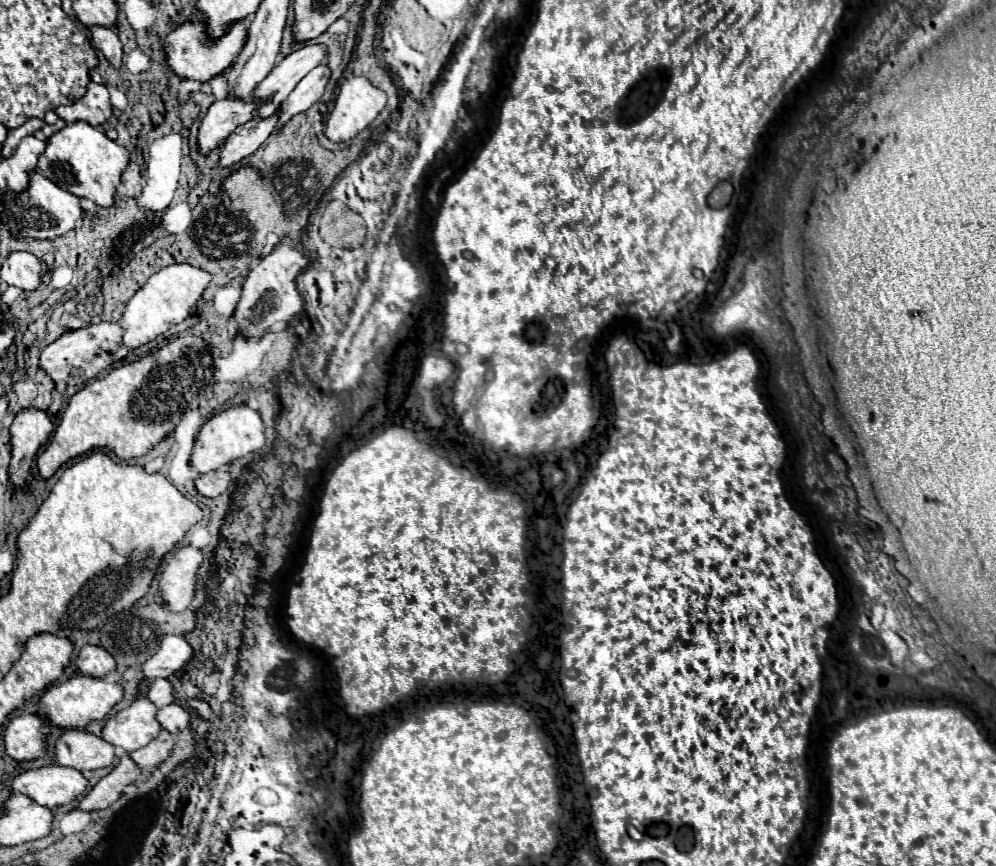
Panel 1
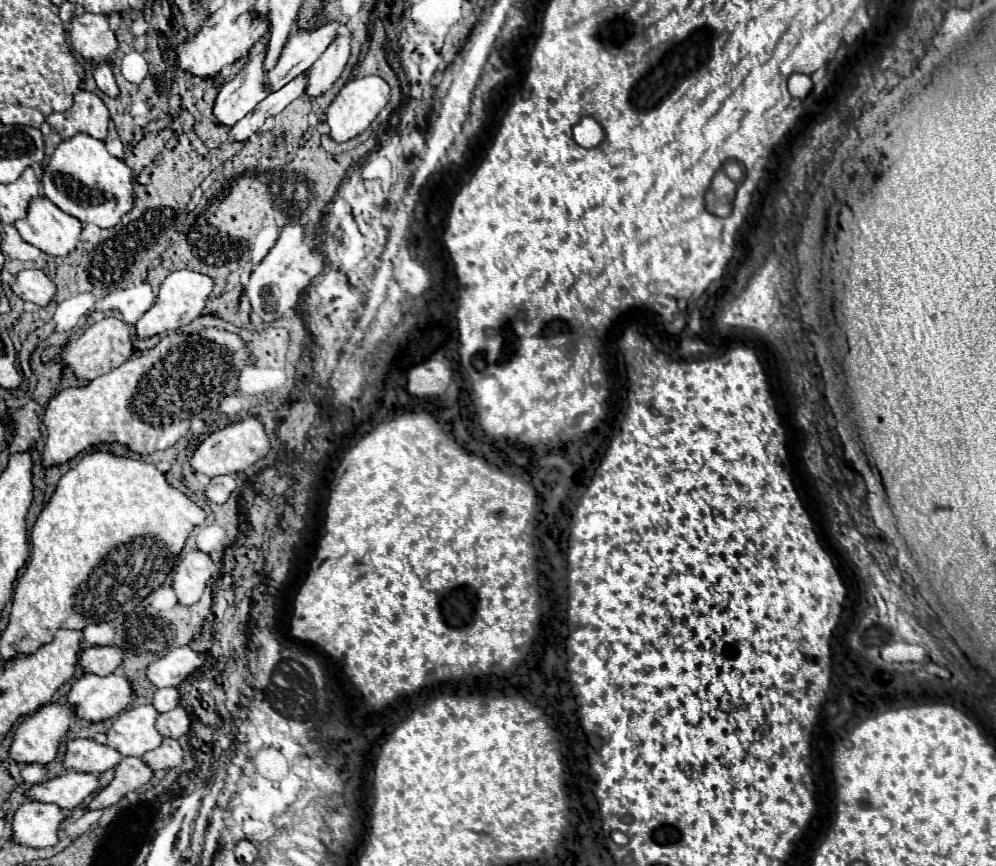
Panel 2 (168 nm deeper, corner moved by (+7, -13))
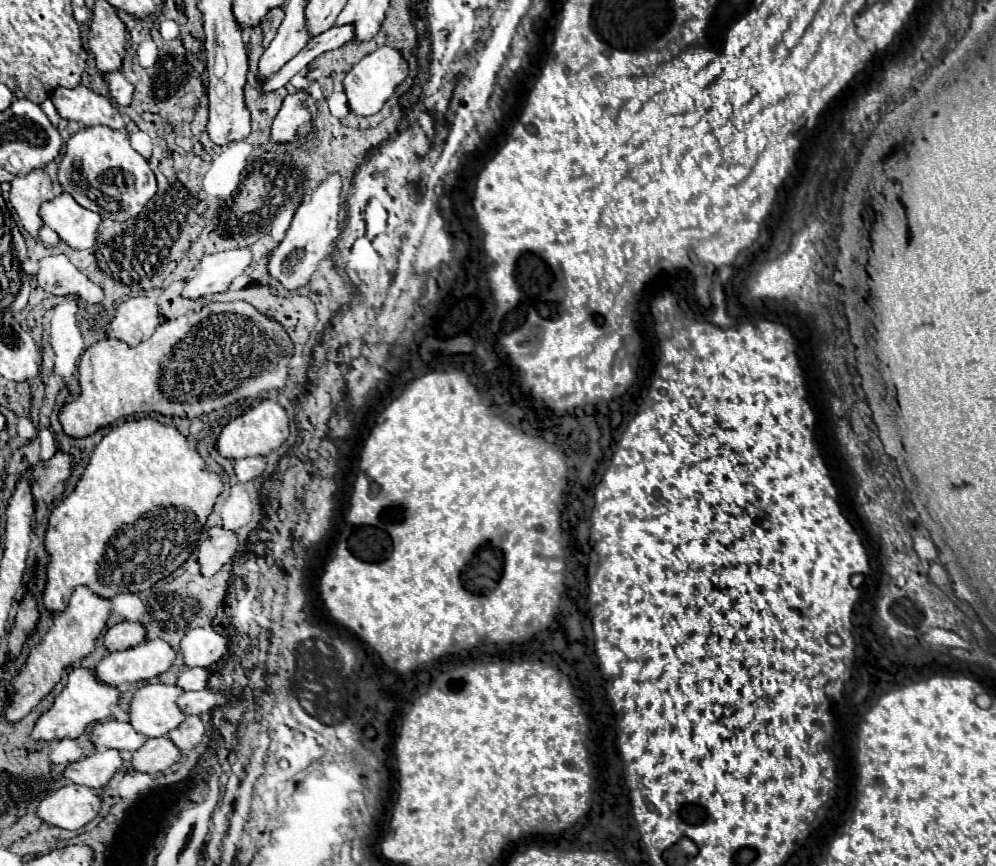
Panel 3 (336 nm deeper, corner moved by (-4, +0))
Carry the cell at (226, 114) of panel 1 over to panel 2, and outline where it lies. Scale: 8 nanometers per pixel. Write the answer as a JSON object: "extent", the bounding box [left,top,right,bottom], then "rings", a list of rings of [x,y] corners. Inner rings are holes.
{"extent":[214,34,268,126],"rings":[[[268,34],[252,46],[242,72],[222,86],[214,104],[214,114],[220,124],[234,126],[240,118],[252,112],[260,100],[266,98],[268,70],[264,70],[264,46],[268,46]]]}

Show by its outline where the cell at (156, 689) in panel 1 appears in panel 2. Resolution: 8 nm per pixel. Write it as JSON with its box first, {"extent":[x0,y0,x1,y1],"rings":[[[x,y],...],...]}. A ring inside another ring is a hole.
{"extent":[152,688,180,712],"rings":[[[160,688],[156,690],[152,704],[158,712],[168,712],[180,704],[180,694],[176,688]]]}

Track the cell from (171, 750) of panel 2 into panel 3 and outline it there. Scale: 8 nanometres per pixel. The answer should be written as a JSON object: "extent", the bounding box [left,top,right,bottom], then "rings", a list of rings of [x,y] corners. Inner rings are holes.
{"extent":[167,715,205,753],"rings":[[[191,715],[177,729],[173,729],[171,733],[167,733],[167,737],[175,743],[175,747],[179,751],[185,753],[185,751],[191,751],[193,747],[199,745],[203,733],[205,733],[205,725],[203,725],[201,717]]]}

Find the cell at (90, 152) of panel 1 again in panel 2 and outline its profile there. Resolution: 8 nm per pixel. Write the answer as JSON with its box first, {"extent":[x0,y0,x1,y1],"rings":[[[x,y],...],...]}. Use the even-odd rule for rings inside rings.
{"extent":[42,134,136,228],"rings":[[[76,134],[58,144],[48,166],[44,168],[42,186],[44,196],[50,198],[60,210],[84,224],[96,224],[100,228],[116,226],[120,218],[132,210],[136,200],[132,170],[122,160],[112,156],[104,142],[88,134]]]}

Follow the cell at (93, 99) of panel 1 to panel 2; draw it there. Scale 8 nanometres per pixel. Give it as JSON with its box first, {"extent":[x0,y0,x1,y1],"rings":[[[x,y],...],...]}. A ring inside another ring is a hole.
{"extent":[46,90,110,140],"rings":[[[80,90],[74,94],[74,104],[70,110],[60,112],[60,114],[50,114],[46,122],[62,138],[72,138],[84,132],[96,140],[104,140],[108,134],[110,114],[104,102],[94,92]]]}

